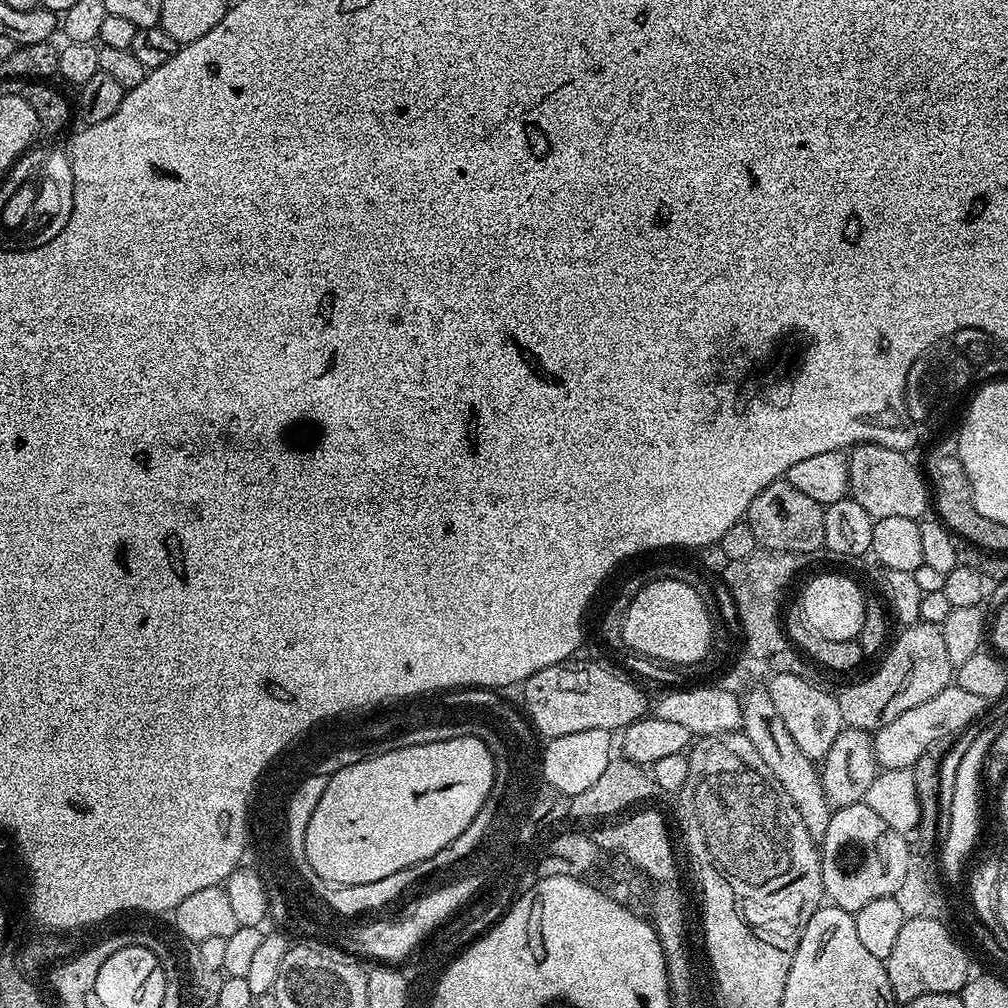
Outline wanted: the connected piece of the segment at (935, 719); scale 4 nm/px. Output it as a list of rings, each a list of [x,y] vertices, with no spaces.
[[[955,686],[943,688],[934,698],[926,698],[926,702],[918,702],[914,710],[906,710],[906,714],[898,714],[894,722],[881,724],[872,736],[872,745],[876,755],[877,765],[886,768],[911,768],[922,758],[922,754],[938,738],[960,735],[966,728],[973,727],[976,719],[983,714],[986,701],[978,698],[978,694],[970,694],[966,690]]]

